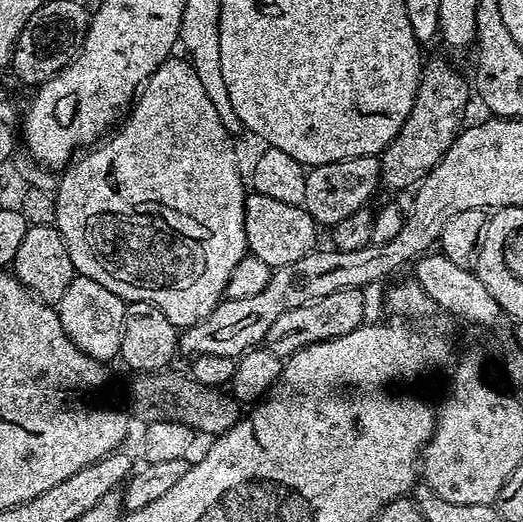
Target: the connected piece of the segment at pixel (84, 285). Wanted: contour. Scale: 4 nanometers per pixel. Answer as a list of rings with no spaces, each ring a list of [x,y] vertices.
[[[76,274],[75,280],[69,285],[69,289],[65,289],[65,293],[59,299],[57,310],[61,317],[61,329],[65,329],[65,333],[71,338],[73,345],[77,345],[77,349],[81,349],[81,353],[93,357],[98,363],[104,365],[110,364],[110,359],[113,361],[119,359],[121,333],[127,312],[127,303],[120,295],[105,289],[105,285],[97,285],[97,281],[93,281],[89,277]]]

